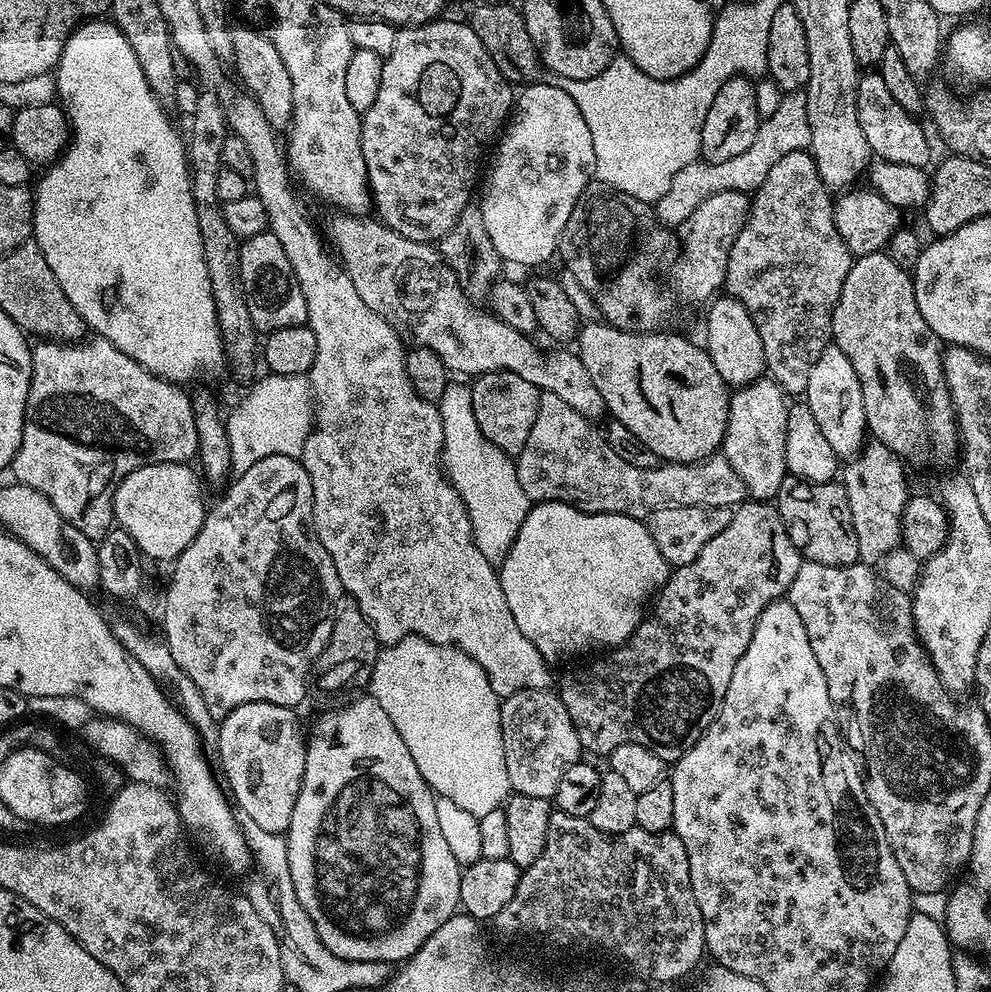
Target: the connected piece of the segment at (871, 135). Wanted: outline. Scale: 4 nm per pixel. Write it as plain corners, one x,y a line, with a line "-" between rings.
868,70
861,75
858,82
858,126
862,126
862,134
866,134
866,142
870,146
873,157
886,162
902,162
902,166
925,167
932,156
932,148
928,145
928,136
919,124
917,117
911,112
902,110
898,102
890,94
886,82
882,82
879,71

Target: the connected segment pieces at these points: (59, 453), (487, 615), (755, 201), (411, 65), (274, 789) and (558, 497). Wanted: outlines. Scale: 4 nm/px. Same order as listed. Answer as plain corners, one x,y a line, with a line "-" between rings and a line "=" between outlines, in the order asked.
92,338
87,342
40,342
32,348
32,381
30,382
30,390
26,398
26,415
24,417
24,429
22,430
22,442
20,448
16,452
16,457
11,462
10,473
12,472
11,479
13,481
30,486
34,490
38,490
42,494
46,494
46,498
50,498
50,502
54,502
54,510
58,510
58,514
62,514
62,518
69,520
74,526
78,526
78,530
82,530
82,534
86,534
94,542
100,541
102,537
111,532
114,527
114,517
112,515
112,499
116,493
116,485
122,482
122,478
126,478
126,474
130,474
135,468
139,468
142,463
142,458
147,458
152,462
188,462
199,453
200,447
198,446
198,430
194,426
194,410
192,409
192,396
189,393
184,393
185,389
178,384
171,384
169,380
163,380
162,377
156,376
150,370
146,370
141,364
136,362
134,358
130,358
126,354
122,354
122,350
118,350
114,345
103,338
=
247,94
239,95
234,97
232,101
227,101
224,113
228,119
228,126
231,135
242,138
242,142
246,142
246,150
250,150
250,160
252,162
251,187
254,189
256,197
262,202
262,206
266,206
269,229
274,234
274,238
278,238
278,242
282,242
282,250
286,250
286,258
290,261
290,270
294,270
294,278
298,278
298,282
302,286
302,298
306,298
306,314
308,315
306,326
310,330
314,330
314,342
318,342
318,350
314,354
314,366
312,371
307,373
308,383
312,385
314,427
311,434
306,438
302,463
304,469
310,474
310,482
312,483
312,524
316,528
322,546
326,546
326,550
334,562
334,570
338,570
341,589
347,595
348,592
352,595
349,596
351,603
356,604
358,610
362,610
366,622
370,622
370,626
381,645
396,644
404,636
411,635
421,636
435,644
451,644
453,648
460,648
470,658
474,658
474,662
478,662
478,666
482,666
494,694
501,698
514,694
518,690
551,689
554,684
554,676
552,680
552,672
548,669
551,668
549,661
544,659
544,655
537,650
534,642
530,642
530,638
526,638
526,634
522,634
522,630
518,630
518,622
514,622
514,614
510,614
510,606
506,602
506,594
502,594
497,565
489,562
486,554
482,550
478,550
478,546
472,537
468,507
464,505
458,490
454,490
454,486
444,474
442,467
444,439
442,438
440,409
433,401
423,400
418,394
418,390
414,390
414,386
410,386
410,378
406,374
406,362
404,361
406,355
405,341
401,340
398,333
386,322
386,318
374,314
374,310
370,310
370,306
366,306
366,302
362,302
358,290
354,290
354,282
350,282
350,278
337,262
337,259
328,254
329,249
326,247
325,241
322,236
322,241
320,241
319,234
316,233
315,228
308,221
308,216
304,213
304,208
300,205
295,190
292,189
294,177
288,166
285,149
282,147
281,141
280,144
276,141
277,129
272,128
270,122
266,122
266,114
262,114
256,100
=
811,151
795,152
794,154
786,154
786,158
782,158
774,167
770,169
770,174
766,174
766,182
762,182
762,186
757,188
750,200
748,210
748,220
742,226
742,230
738,234
738,238
734,238
732,249
730,250
730,258
726,266
726,278
724,279
723,291
727,295
733,296
738,302
742,302
742,306
746,306
746,310
750,314
750,318
754,318
754,326
758,326
758,338
762,338
762,350
764,351
764,367
767,375
776,381
776,385
784,391
789,397
800,398
805,395
807,383
809,381
810,370
817,362
819,355
822,354
824,348
829,347
830,333
832,330
832,315
836,309
836,303
840,297
842,290
842,282
846,282
846,274
850,270
853,262
853,255
849,252
846,242
842,242
842,238
838,234
838,230
834,226
834,216
832,214
832,206
834,200
830,195
830,190
822,182
822,178
818,174
818,166
813,158
=
437,18
429,20
426,24
413,24
404,26
397,31
394,38
394,50
384,57
382,66
382,83
378,86
378,98
374,98
374,106
362,114
360,121
360,141
362,142
362,158
366,162
368,171
368,191
372,193
372,208
381,224
390,230
410,238
414,242
432,244
442,239
458,222
458,214
467,206
472,197
472,187
476,184
476,167
480,164
480,155
484,152
484,143
495,137
505,127
510,113
514,108
514,88
504,79
504,75
494,66
494,58
486,54
486,46
478,39
478,34
467,22
460,24
456,20
=
250,702
219,721
214,750
220,754
223,779
226,784
228,779
231,799
244,820
254,822
262,830
270,830
270,834
287,833
308,765
306,732
300,729
296,715
286,706
=
541,391
538,402
538,418
534,418
534,426
530,429
530,438
526,438
526,446
514,457
518,482
522,482
522,490
526,490
529,501
562,502
573,504
583,512
594,514
622,514
635,520
647,521
654,510
662,510
670,506
722,506
735,509
745,503
748,491
738,478
734,466
723,454
713,454
698,462
689,464
657,463
654,468
630,466
630,462
622,462
614,450
610,450
603,431
593,421
586,419
578,410
570,410
558,394

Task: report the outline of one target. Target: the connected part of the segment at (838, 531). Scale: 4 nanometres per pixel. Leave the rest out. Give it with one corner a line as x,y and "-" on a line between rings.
789,474
785,476
774,503
784,519
790,542
794,542
804,560
813,560
822,566
846,566
860,560
858,538
854,534
850,502
843,483
811,484
809,480
798,480

